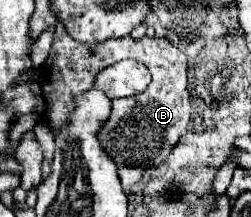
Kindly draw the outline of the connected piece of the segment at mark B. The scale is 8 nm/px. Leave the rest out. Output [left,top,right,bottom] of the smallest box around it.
[40,23,192,169]

